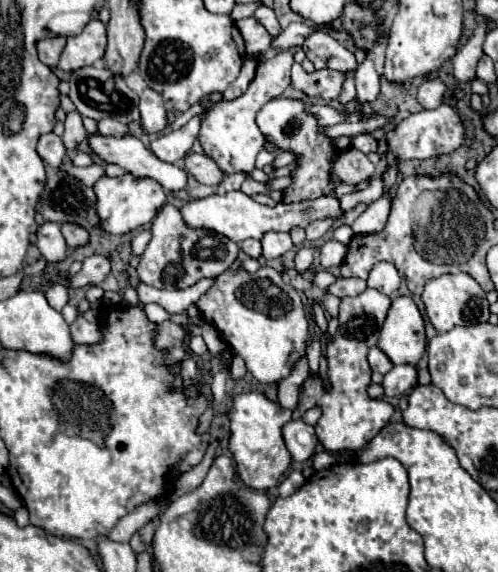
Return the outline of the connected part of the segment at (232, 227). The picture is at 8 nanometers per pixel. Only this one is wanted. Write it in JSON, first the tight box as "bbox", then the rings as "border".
{"bbox":[179,192,341,244],"border":[[[227,192],[225,196],[211,194],[207,198],[197,198],[193,202],[185,202],[179,210],[181,210],[181,216],[189,228],[207,228],[207,230],[213,230],[213,232],[227,236],[229,240],[233,240],[237,244],[241,244],[247,238],[259,240],[269,230],[289,232],[293,226],[305,228],[309,222],[313,222],[317,218],[327,218],[327,216],[339,218],[341,216],[339,200],[333,196],[323,196],[323,198],[307,200],[307,202],[299,202],[299,204],[279,202],[277,206],[269,208],[269,206],[257,204],[251,196],[247,196],[243,192]]]}

